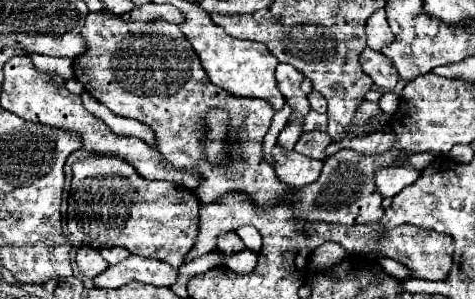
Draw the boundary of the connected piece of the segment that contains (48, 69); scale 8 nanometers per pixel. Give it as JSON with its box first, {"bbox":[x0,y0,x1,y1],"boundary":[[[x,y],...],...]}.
{"bbox":[29,55,73,81],"boundary":[[[29,55],[29,59],[39,73],[45,73],[49,77],[61,77],[63,81],[73,79],[71,59],[59,59],[59,57],[47,57],[47,55]]]}

